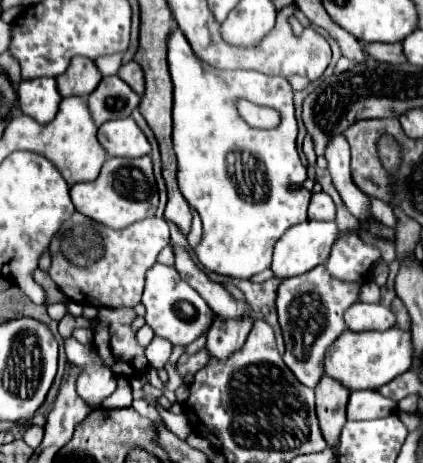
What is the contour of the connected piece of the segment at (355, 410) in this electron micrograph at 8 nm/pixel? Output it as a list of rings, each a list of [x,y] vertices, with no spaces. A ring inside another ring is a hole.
[[[352,391],[348,401],[348,419],[350,421],[366,421],[380,419],[396,411],[396,403],[392,399],[382,397],[378,391]]]

